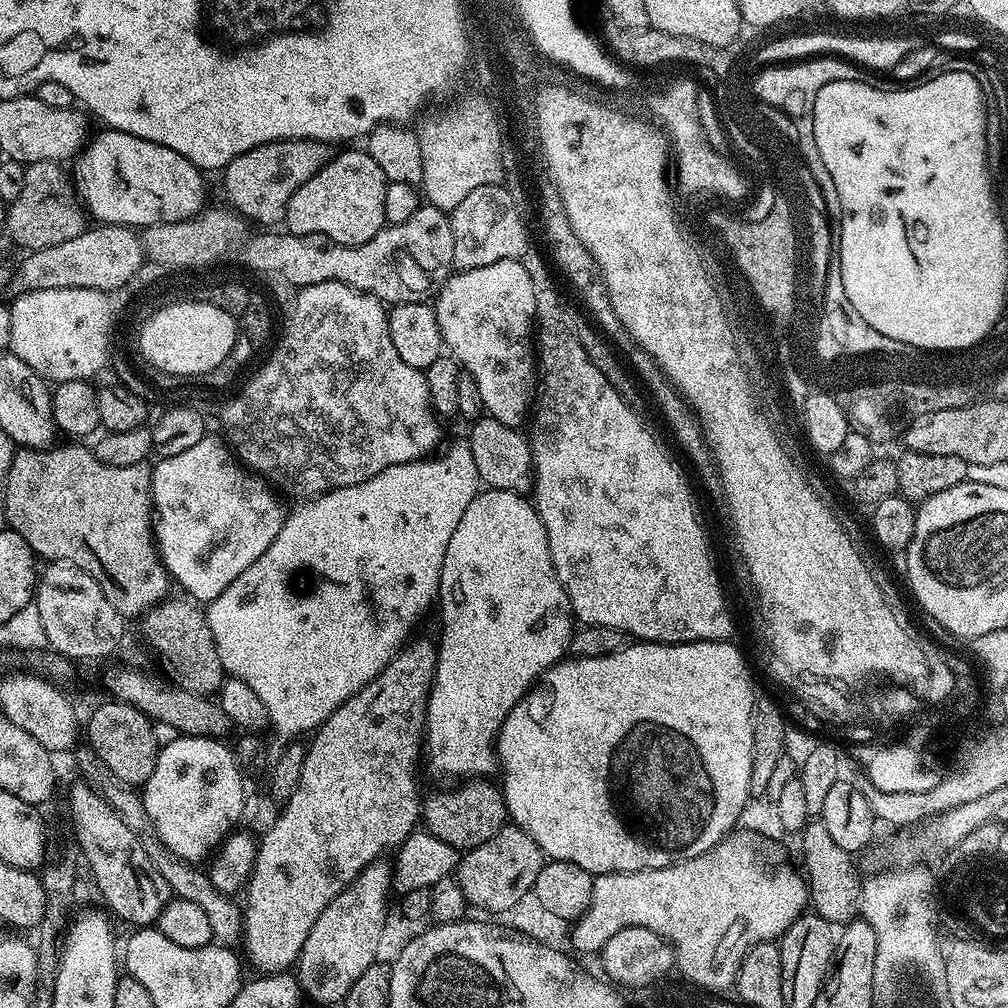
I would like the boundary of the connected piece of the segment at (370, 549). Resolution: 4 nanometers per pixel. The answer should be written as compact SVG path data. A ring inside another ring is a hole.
M460 438L448 448L448 453L441 460L425 458L414 460L411 464L399 464L382 470L374 478L361 484L346 486L345 488L332 488L322 492L319 496L305 499L296 509L289 511L284 518L282 530L278 530L278 538L270 542L266 554L258 558L218 598L214 598L207 605L206 615L210 634L214 638L214 646L218 650L218 658L222 662L225 673L229 677L246 682L254 694L266 706L271 727L277 728L288 738L300 738L303 732L311 733L338 710L354 694L358 694L368 685L376 675L396 657L397 652L404 647L406 641L413 635L412 627L424 616L428 607L433 607L440 591L440 575L442 562L446 558L446 546L450 546L450 537L458 522L462 522L462 514L466 514L466 506L474 502L477 492L481 491L478 466L474 466L474 453L470 451L467 439Z

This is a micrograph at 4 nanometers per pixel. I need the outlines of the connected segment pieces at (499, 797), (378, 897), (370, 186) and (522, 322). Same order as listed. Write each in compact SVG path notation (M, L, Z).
M468 778L457 788L436 792L422 804L422 824L434 838L442 838L458 850L467 850L490 842L498 830L502 830L509 819L508 808L504 805L504 794L499 787L491 784L488 778Z
M381 858L367 864L352 882L318 914L300 951L298 979L303 993L320 1004L339 1005L351 984L368 966L378 960L376 951L388 920L388 891L394 888L393 865Z
M359 150L333 155L321 172L294 190L282 221L283 227L296 236L315 232L326 234L326 238L339 244L370 242L386 224L384 207L389 183L369 152Z
M519 259L494 262L490 266L465 268L449 275L434 296L436 321L443 347L456 357L457 364L474 378L482 394L484 412L511 428L520 428L529 419L538 392L538 360L534 355L534 321L538 285Z

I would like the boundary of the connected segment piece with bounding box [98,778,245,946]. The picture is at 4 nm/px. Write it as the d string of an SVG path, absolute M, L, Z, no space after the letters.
M111 778L105 779L105 781L104 785L99 785L100 795L112 805L113 810L122 818L122 822L126 822L126 826L130 826L130 830L142 842L142 850L146 850L146 858L150 858L150 862L154 862L154 870L158 870L158 874L162 874L162 878L166 878L166 886L170 886L173 897L186 902L198 902L199 908L204 911L210 922L212 939L215 943L225 946L240 944L245 935L241 905L239 903L236 905L232 901L235 899L229 893L218 890L218 886L214 886L214 882L210 882L208 873L203 867L200 869L200 866L195 863L179 860L165 848L152 831L144 806L144 797L135 787Z

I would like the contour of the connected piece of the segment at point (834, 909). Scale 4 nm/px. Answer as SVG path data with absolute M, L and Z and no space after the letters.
M822 820L809 821L799 840L813 913L833 926L843 926L855 919L861 913L860 900L863 888L862 875L860 876L856 868L855 857L834 841Z

